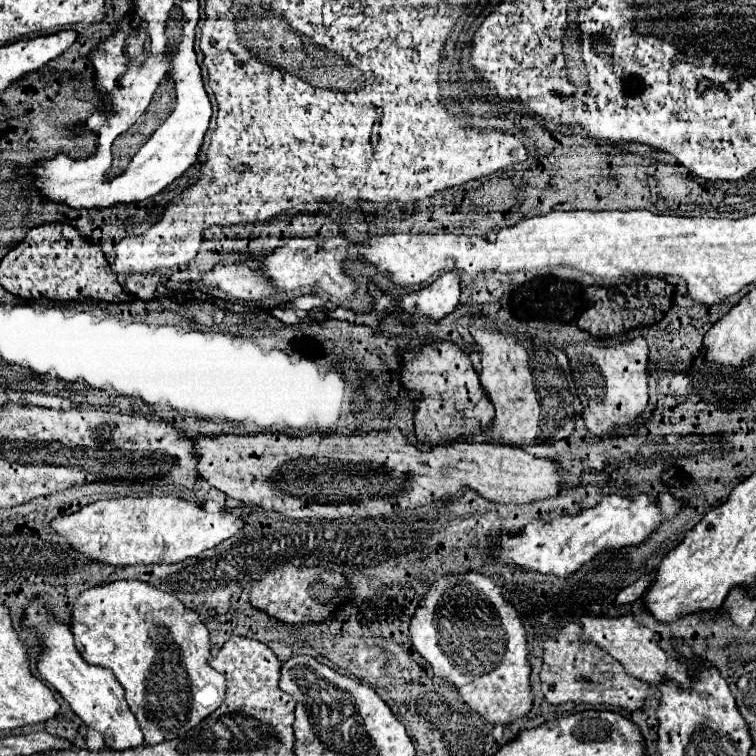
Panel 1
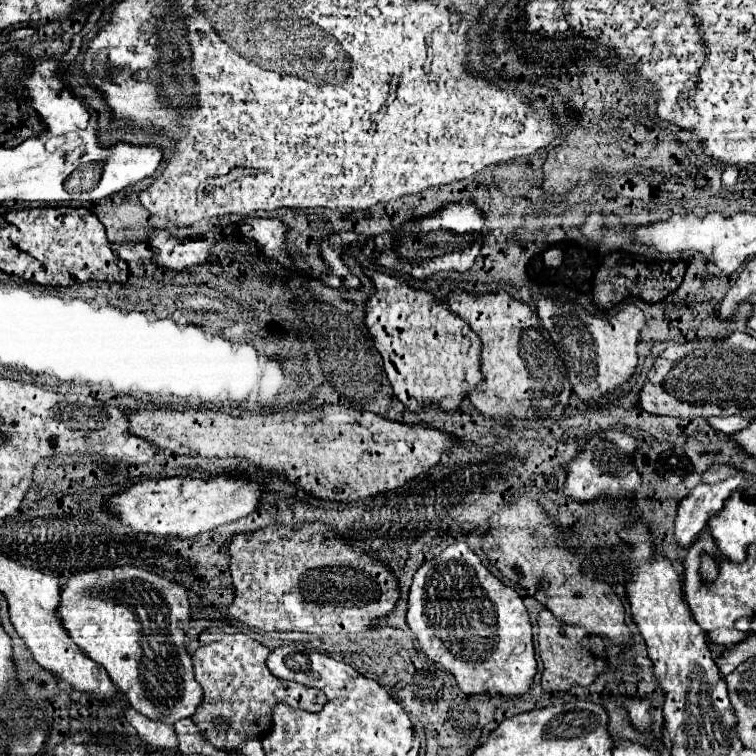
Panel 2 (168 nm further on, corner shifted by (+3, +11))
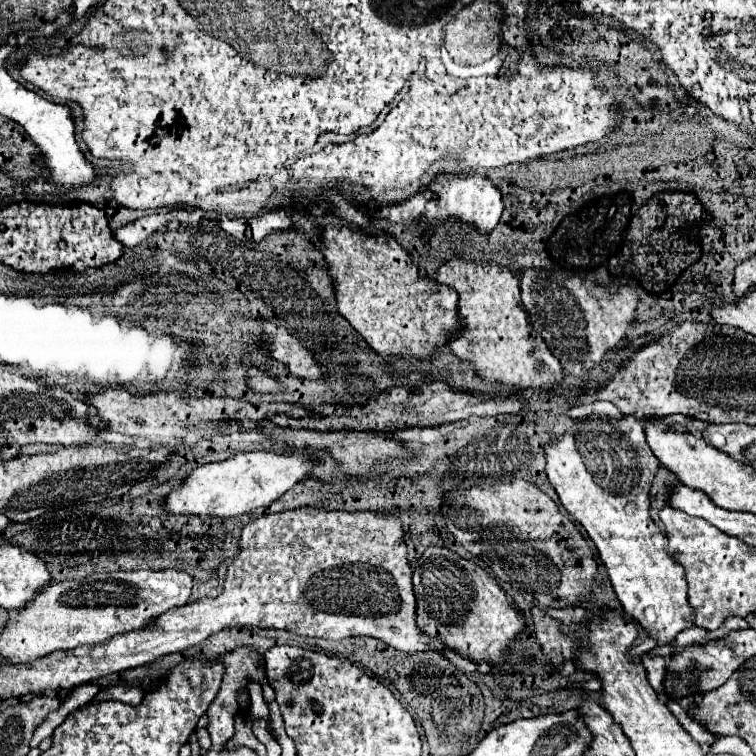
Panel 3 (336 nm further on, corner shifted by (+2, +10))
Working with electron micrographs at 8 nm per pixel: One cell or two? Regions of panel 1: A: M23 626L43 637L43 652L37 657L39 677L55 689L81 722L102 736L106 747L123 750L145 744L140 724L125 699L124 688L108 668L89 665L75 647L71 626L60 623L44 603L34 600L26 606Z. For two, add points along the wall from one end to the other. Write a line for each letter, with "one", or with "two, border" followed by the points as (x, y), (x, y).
A: one

